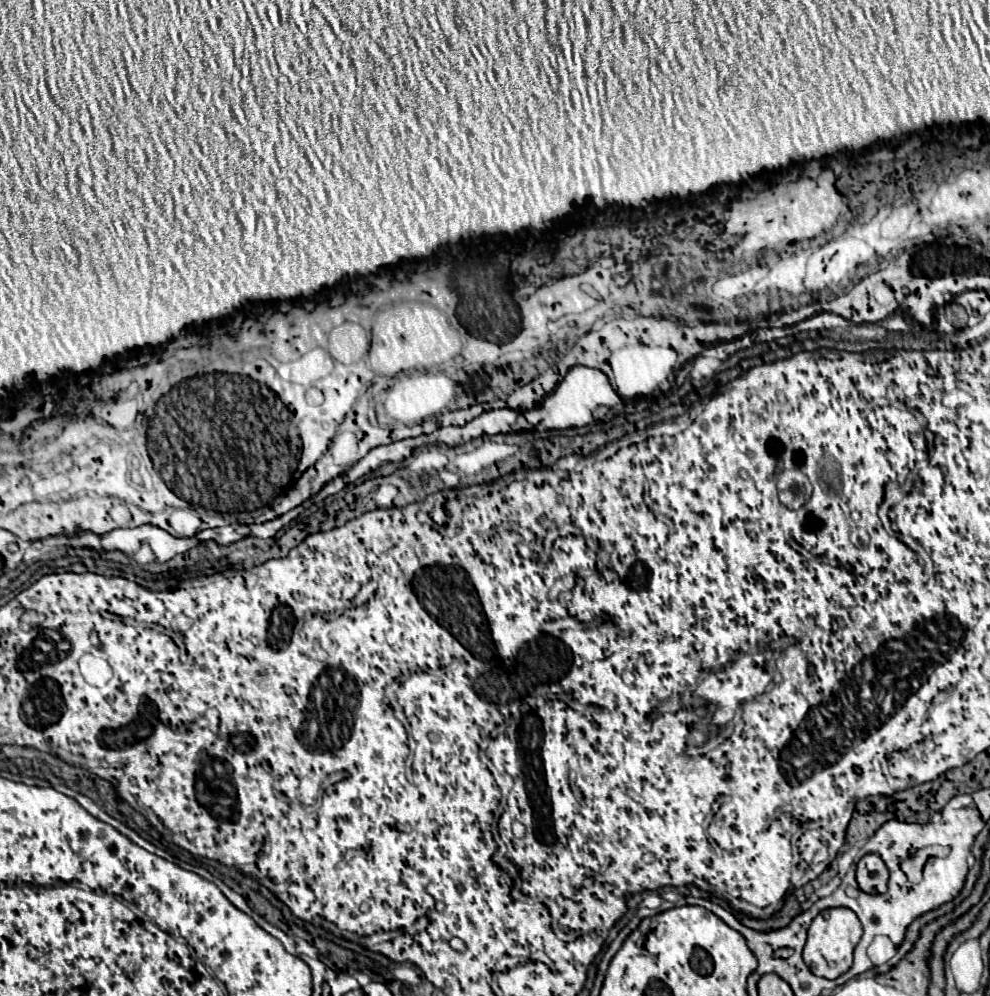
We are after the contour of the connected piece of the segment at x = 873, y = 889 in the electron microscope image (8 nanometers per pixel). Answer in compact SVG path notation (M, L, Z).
M865 855L857 863L857 883L865 893L885 893L887 891L889 871L879 855Z

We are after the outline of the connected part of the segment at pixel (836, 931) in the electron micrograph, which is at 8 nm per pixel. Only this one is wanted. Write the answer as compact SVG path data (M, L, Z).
M841 907L841 909L827 909L827 911L819 913L809 927L807 943L805 943L805 949L803 949L805 965L817 977L837 979L839 975L843 975L851 969L853 951L855 951L855 945L859 943L861 935L863 935L863 927L861 927L857 915L851 909Z

